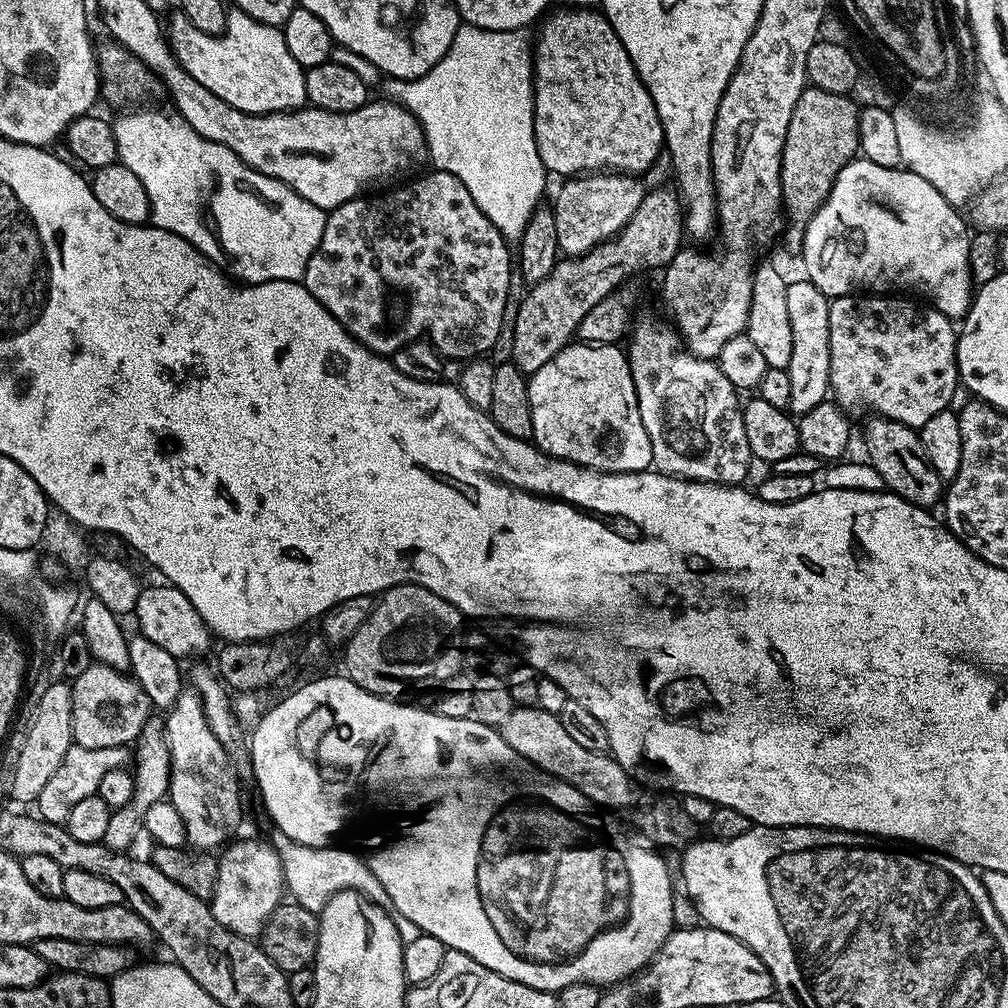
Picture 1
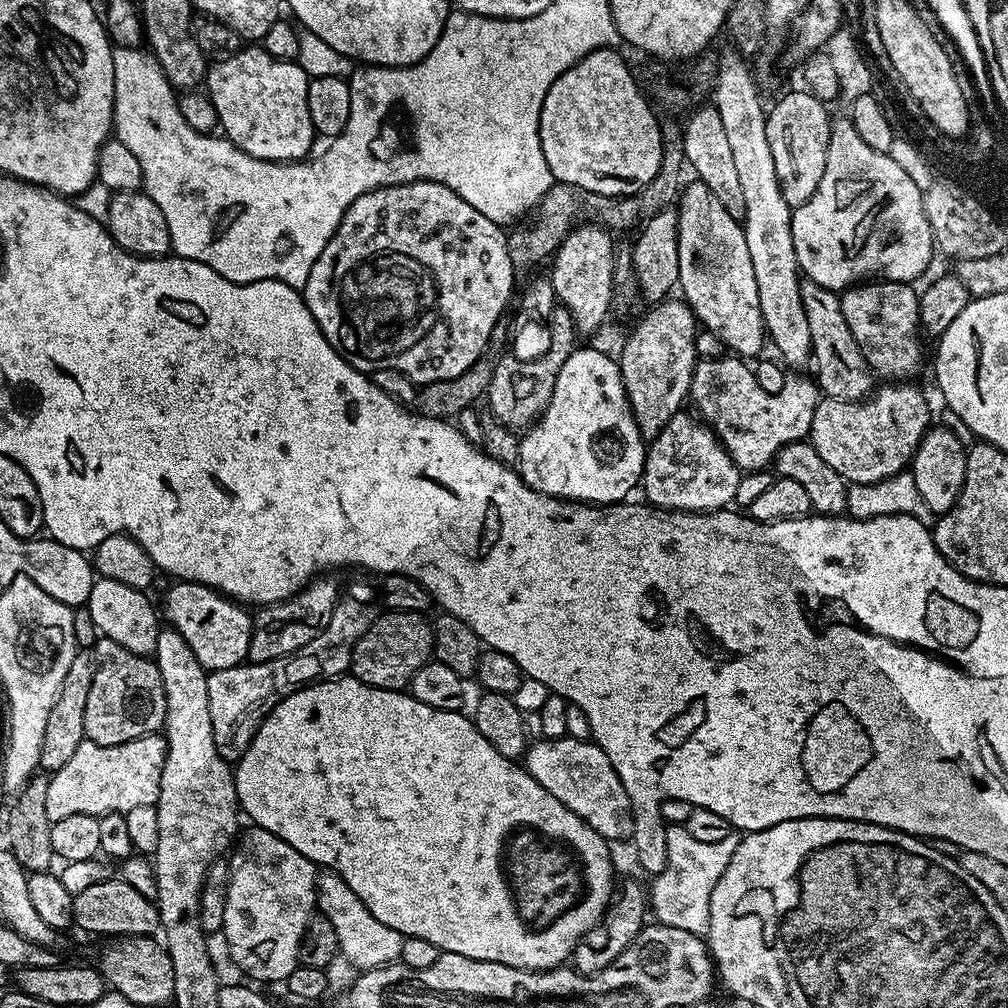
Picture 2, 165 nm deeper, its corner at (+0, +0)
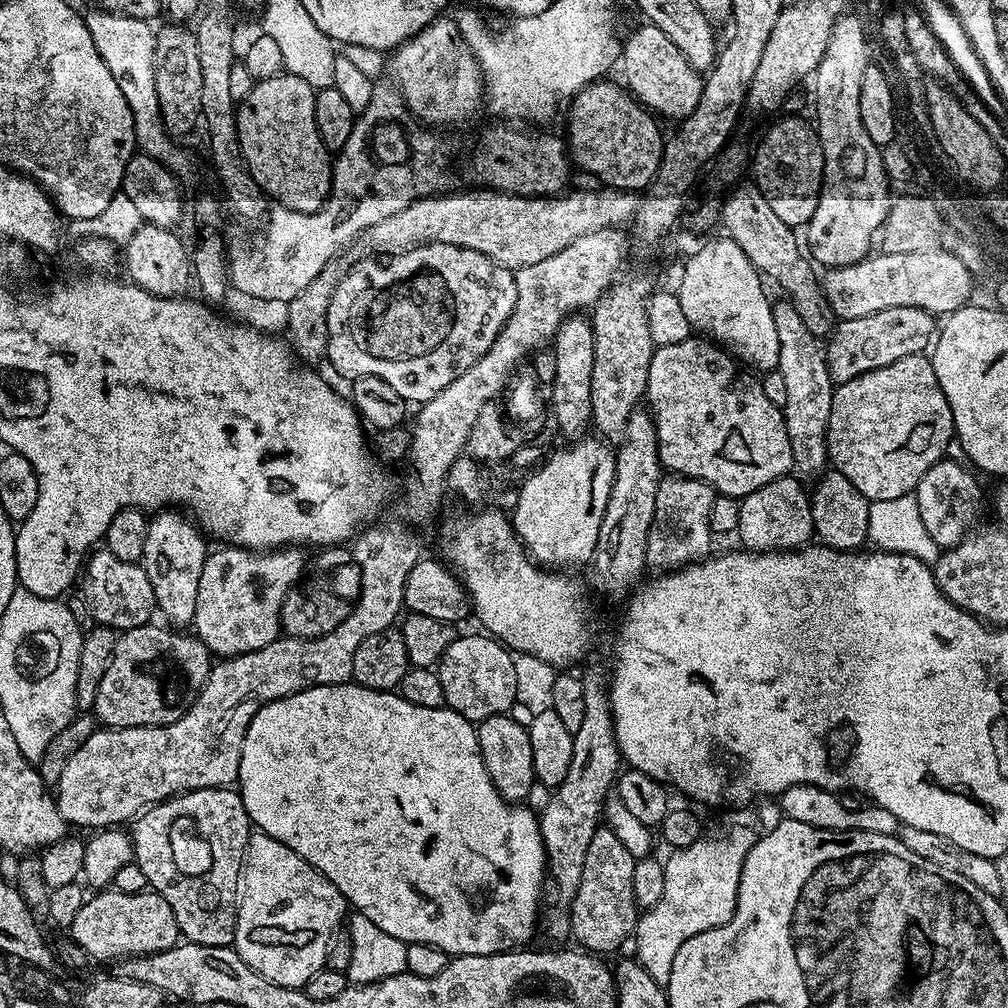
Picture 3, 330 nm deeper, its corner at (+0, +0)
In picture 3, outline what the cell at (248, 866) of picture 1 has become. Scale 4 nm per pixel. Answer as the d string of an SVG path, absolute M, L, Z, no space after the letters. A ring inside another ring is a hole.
M256 830L249 835L248 845L244 851L244 867L242 869L240 894L236 906L236 938L234 947L236 953L239 954L255 972L262 974L266 978L270 978L270 982L278 982L278 986L303 988L306 982L310 982L311 976L318 974L318 970L325 967L324 959L326 958L326 946L330 942L330 934L334 934L334 930L341 927L346 920L344 908L346 909L346 901L343 894L338 890L338 886L334 886L334 882L330 882L325 878L309 860L302 858L298 854L294 854L294 850L290 850L290 846L286 846L282 842L270 838L270 834Z

